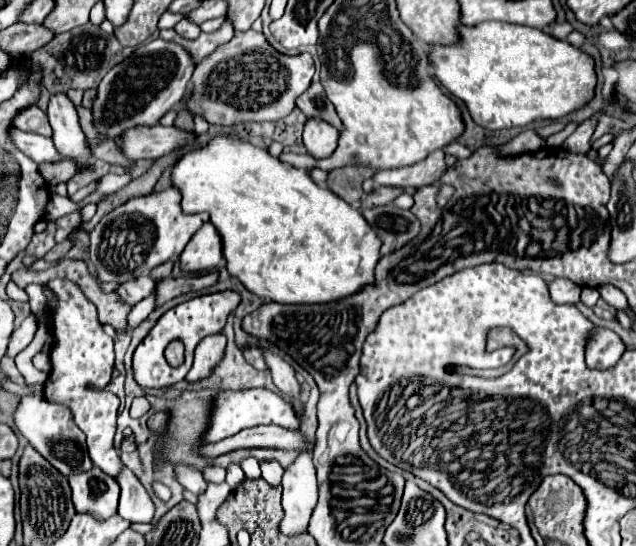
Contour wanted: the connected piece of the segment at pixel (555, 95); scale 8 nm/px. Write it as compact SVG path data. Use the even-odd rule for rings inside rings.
M481 22L477 26L457 26L459 42L449 46L431 46L429 64L435 68L435 78L441 82L455 98L459 98L475 124L501 130L513 126L527 126L537 118L555 120L571 114L575 108L587 104L593 98L595 88L595 70L593 58L585 52L573 48L565 40L557 40L551 34L545 34L537 28L515 26L507 22Z

